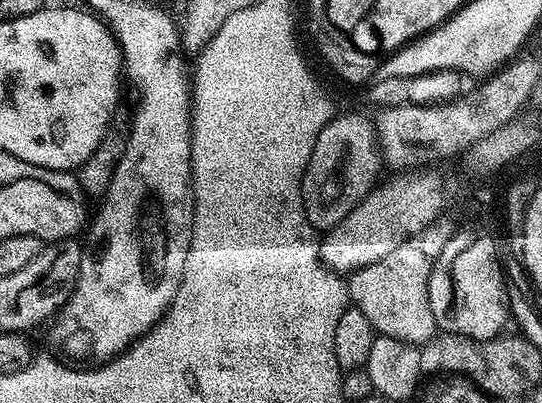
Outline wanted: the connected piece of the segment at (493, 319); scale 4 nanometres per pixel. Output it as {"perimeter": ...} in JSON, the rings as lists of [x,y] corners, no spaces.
{"perimeter":[[[489,242],[467,244],[470,249],[457,256],[457,260],[446,255],[433,262],[430,271],[432,315],[436,315],[436,323],[443,334],[485,343],[499,336],[507,328],[508,320],[503,316],[501,282],[498,282],[498,267],[494,264]]]}

